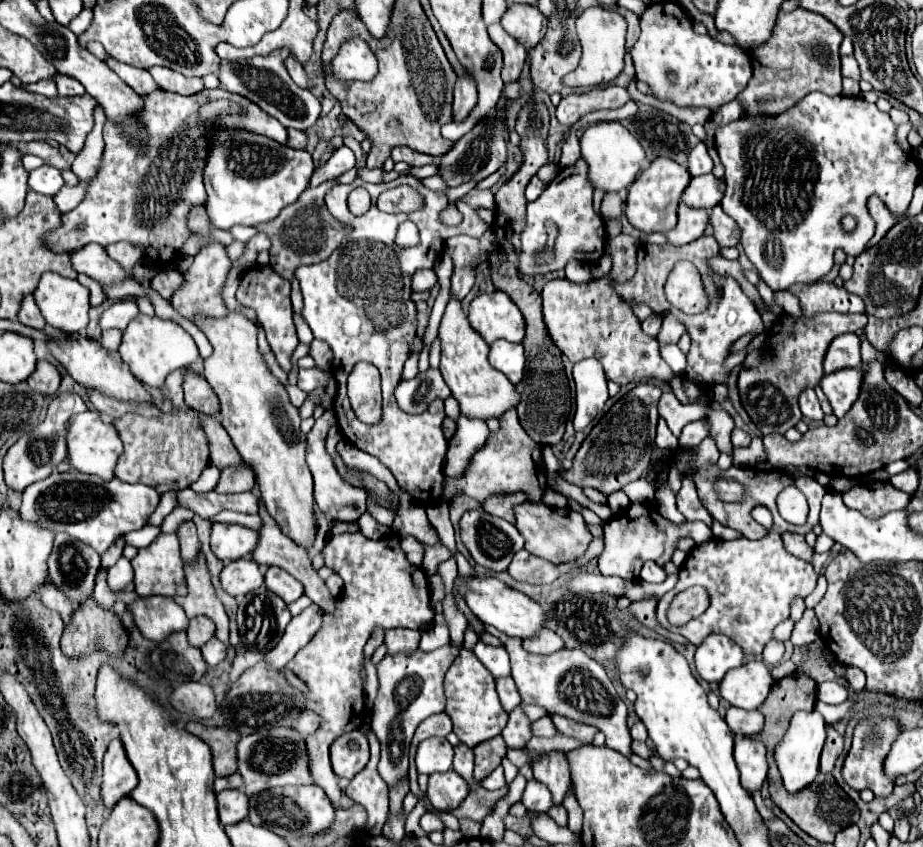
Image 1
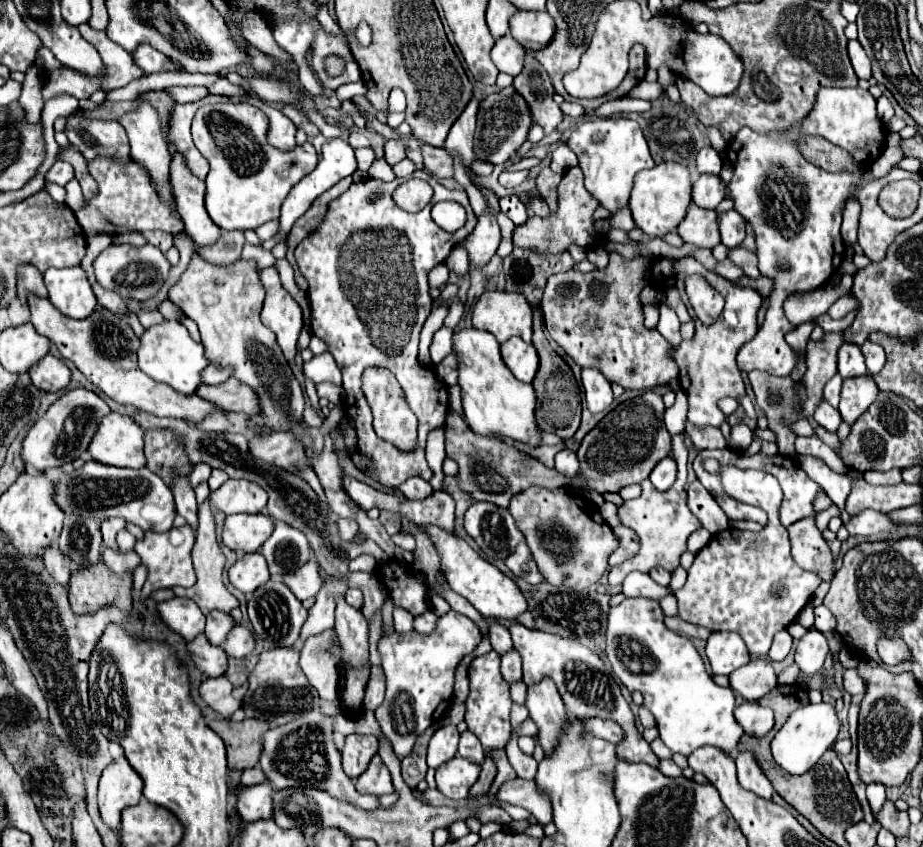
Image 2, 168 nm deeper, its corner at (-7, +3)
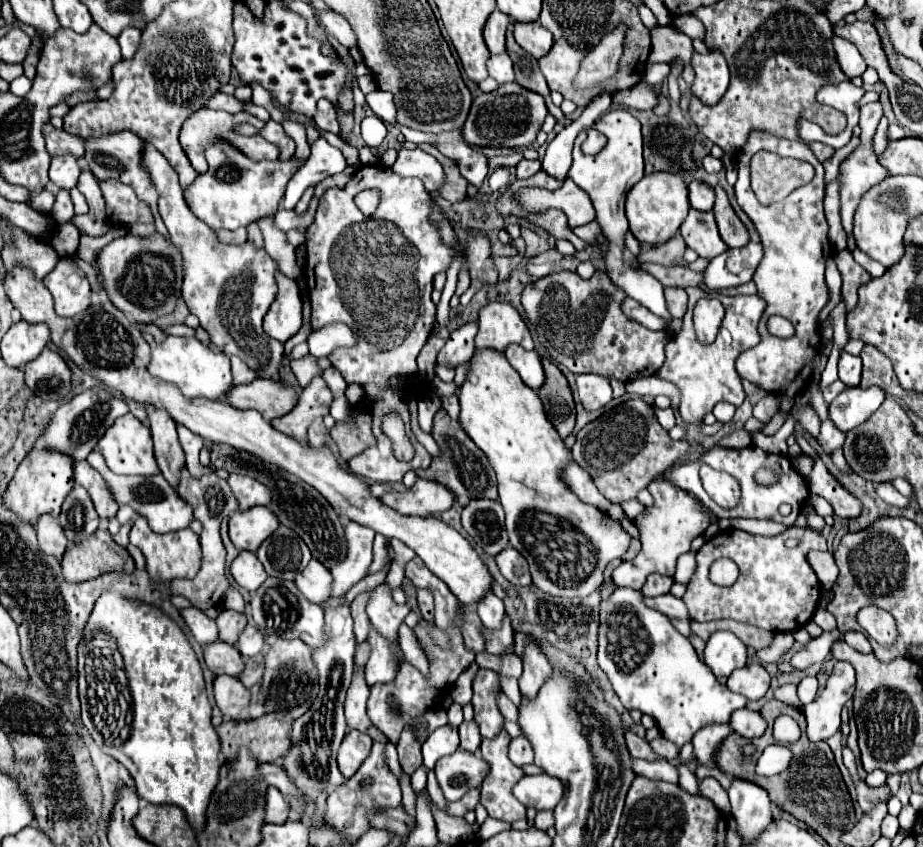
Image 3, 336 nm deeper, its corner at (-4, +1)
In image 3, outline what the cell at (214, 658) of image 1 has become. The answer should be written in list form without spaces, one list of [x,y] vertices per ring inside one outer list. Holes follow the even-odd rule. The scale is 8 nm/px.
[[[248,625],[248,627],[244,629],[244,633],[242,633],[242,637],[238,639],[236,647],[238,647],[238,651],[240,651],[244,657],[254,657],[254,655],[258,655],[258,653],[262,651],[262,647],[264,647],[264,635],[262,635],[256,627]]]

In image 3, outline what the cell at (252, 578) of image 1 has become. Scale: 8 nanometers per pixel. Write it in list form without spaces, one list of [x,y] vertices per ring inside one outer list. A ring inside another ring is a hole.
[[[242,551],[232,561],[230,573],[236,579],[236,583],[248,591],[256,591],[268,577],[262,563],[256,557],[256,553],[252,553],[252,551]]]

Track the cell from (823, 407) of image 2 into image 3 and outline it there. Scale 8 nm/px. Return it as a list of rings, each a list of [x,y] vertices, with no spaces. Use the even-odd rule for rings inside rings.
[[[826,419],[826,421],[822,423],[822,427],[820,427],[818,443],[822,445],[822,449],[824,449],[828,455],[832,455],[836,449],[840,449],[840,447],[844,445],[844,437],[846,437],[846,435],[844,435],[840,429],[836,429],[832,421]]]

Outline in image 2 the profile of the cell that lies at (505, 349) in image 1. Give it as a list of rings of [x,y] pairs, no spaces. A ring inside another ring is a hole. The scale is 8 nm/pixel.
[[[511,337],[501,345],[501,357],[503,363],[509,367],[509,371],[523,383],[531,383],[539,365],[539,357],[533,345],[525,343],[519,337]]]

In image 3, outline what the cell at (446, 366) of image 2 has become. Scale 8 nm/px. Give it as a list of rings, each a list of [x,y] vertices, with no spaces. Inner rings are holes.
[[[466,323],[458,329],[454,329],[450,333],[450,337],[446,339],[446,345],[440,349],[438,353],[438,361],[440,363],[448,363],[452,367],[470,361],[472,353],[474,353],[474,335],[476,335],[478,325],[476,323]]]

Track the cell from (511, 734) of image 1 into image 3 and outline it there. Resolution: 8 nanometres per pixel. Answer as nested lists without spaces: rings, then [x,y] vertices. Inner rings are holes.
[[[526,737],[512,739],[512,743],[510,743],[510,761],[518,767],[524,767],[524,765],[534,761],[534,755],[532,755],[532,749],[530,749],[530,743],[526,741]]]

